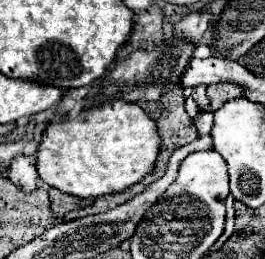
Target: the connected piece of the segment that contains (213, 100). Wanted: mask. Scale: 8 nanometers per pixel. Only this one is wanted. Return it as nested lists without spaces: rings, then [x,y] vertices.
[[[220,83],[220,85],[210,85],[208,87],[208,109],[204,111],[216,111],[220,105],[224,105],[226,101],[230,99],[236,99],[242,95],[242,87],[240,85],[234,85],[234,83]]]

